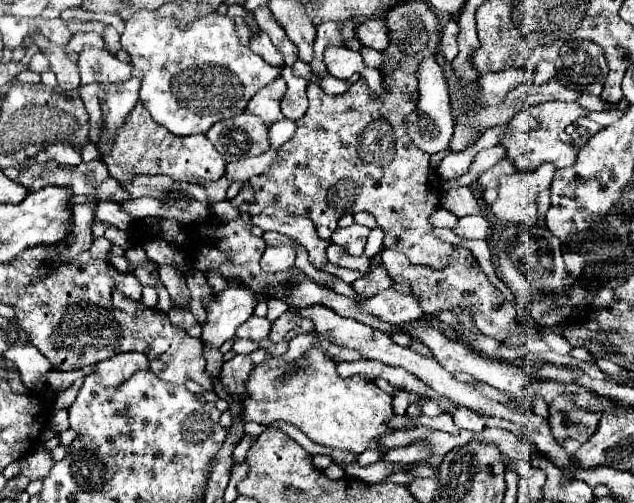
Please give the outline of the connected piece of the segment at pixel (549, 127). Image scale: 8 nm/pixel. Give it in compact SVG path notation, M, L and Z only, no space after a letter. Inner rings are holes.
M549 101L543 105L525 107L517 111L515 117L505 125L505 133L501 135L499 143L507 149L507 159L511 159L519 171L537 169L537 165L545 161L553 163L555 167L571 167L577 161L577 153L571 149L569 143L563 143L559 139L559 133L583 115L585 109L581 109L575 103L563 103L563 101Z

